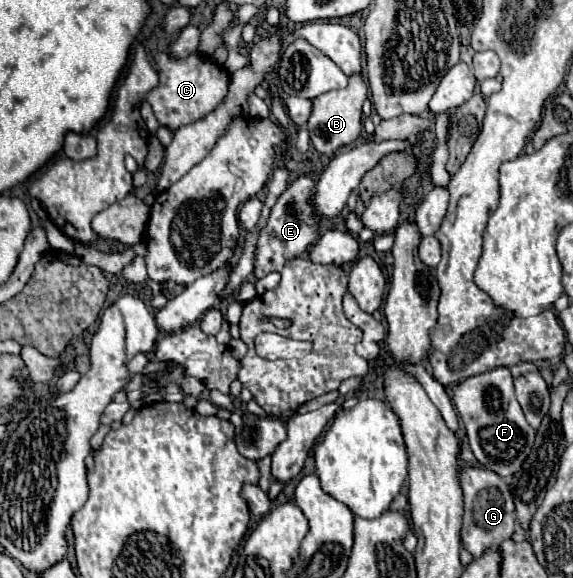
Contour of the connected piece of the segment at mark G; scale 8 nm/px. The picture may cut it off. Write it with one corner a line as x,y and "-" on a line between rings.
467,466
459,474
463,496
465,496
465,514
463,514
463,530
461,542
473,558
483,556
487,550
497,548
503,540
511,538
515,532
515,504
509,492
509,486
499,474
487,468

